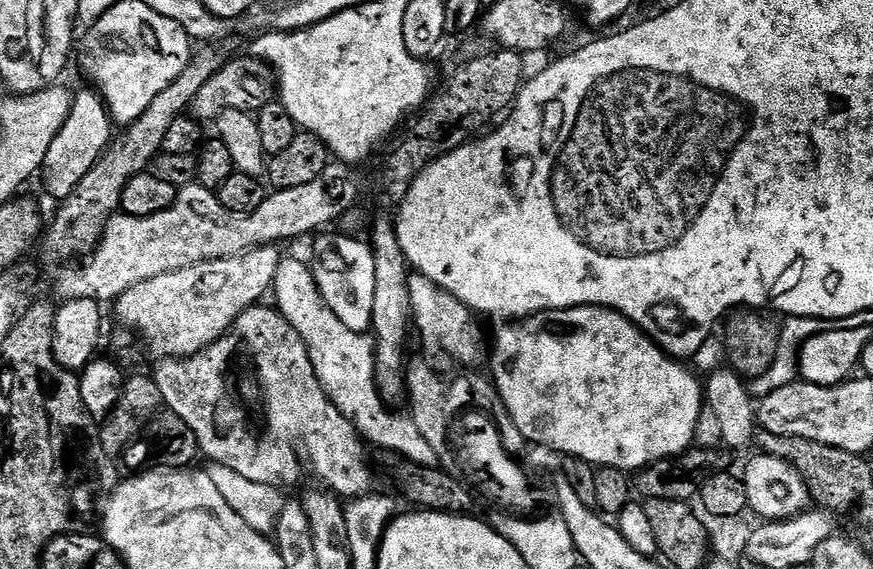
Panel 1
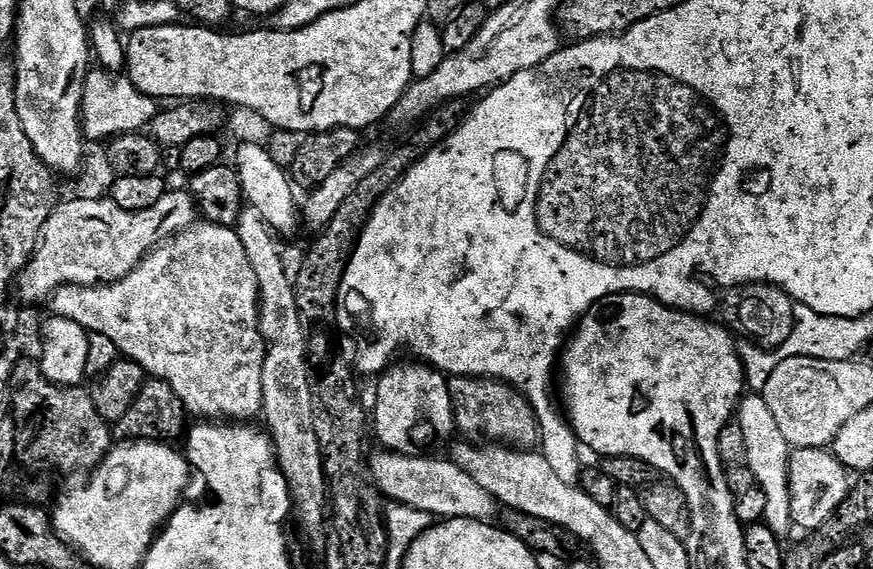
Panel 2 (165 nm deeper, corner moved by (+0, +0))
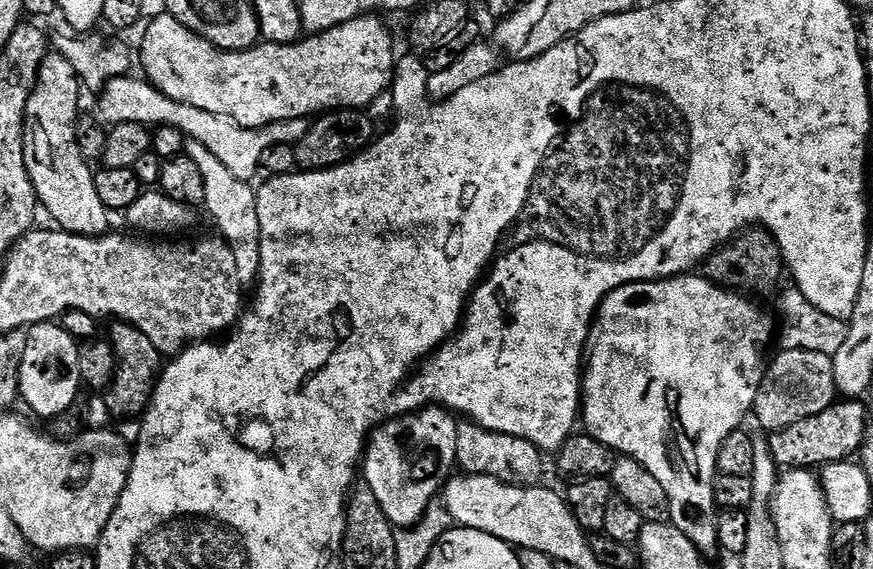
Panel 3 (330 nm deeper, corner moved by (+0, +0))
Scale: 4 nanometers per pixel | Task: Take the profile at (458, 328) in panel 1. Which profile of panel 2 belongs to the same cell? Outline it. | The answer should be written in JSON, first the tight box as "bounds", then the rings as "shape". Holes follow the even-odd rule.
{"bounds":[447,376,538,450],"shape":[[[453,376],[447,381],[448,393],[452,399],[454,409],[454,424],[460,428],[461,437],[467,438],[472,442],[487,442],[489,444],[502,444],[505,446],[515,446],[517,449],[524,450],[528,444],[537,443],[538,440],[538,421],[536,413],[533,412],[531,405],[523,395],[517,394],[511,387],[494,380],[483,378],[469,378],[466,376]]]}

